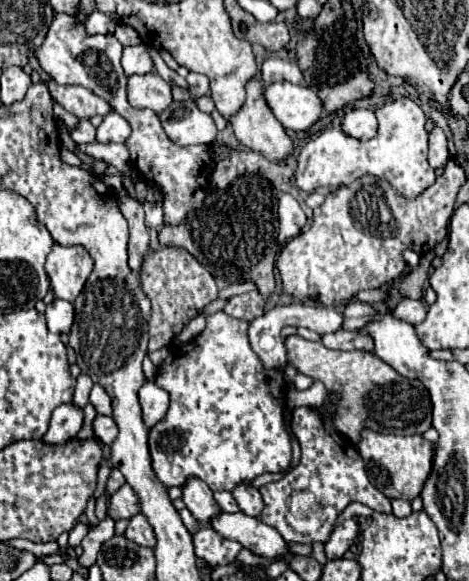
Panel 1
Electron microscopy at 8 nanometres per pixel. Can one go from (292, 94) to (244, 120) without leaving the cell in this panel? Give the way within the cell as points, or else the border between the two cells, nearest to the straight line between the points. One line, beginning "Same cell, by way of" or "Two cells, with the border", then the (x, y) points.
Two cells, with the border (263, 85), (263, 97), (265, 97), (269, 109), (271, 109), (277, 121), (286, 130)

